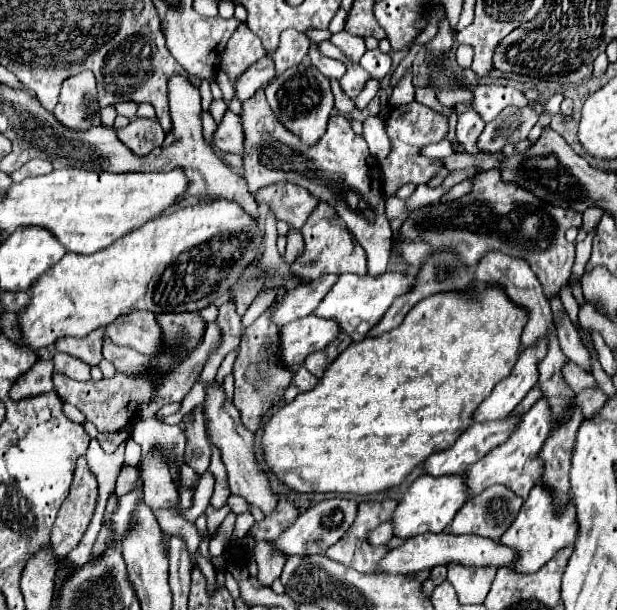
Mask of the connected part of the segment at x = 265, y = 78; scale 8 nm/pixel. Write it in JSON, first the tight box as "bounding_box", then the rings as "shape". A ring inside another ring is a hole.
{"bounding_box":[234,57,274,101],"shape":[[[262,57],[256,63],[252,63],[252,67],[248,67],[248,71],[244,71],[244,75],[240,75],[240,79],[236,79],[234,89],[236,89],[236,97],[240,101],[250,99],[260,87],[268,85],[274,77],[274,63],[270,57]]]}

